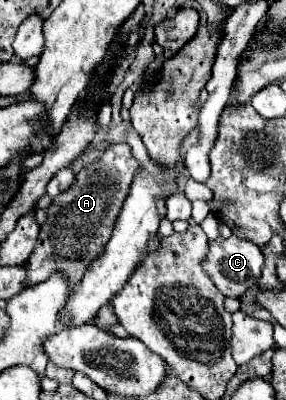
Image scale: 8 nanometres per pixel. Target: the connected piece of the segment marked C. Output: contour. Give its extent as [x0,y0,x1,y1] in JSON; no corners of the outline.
[206,237,264,299]

